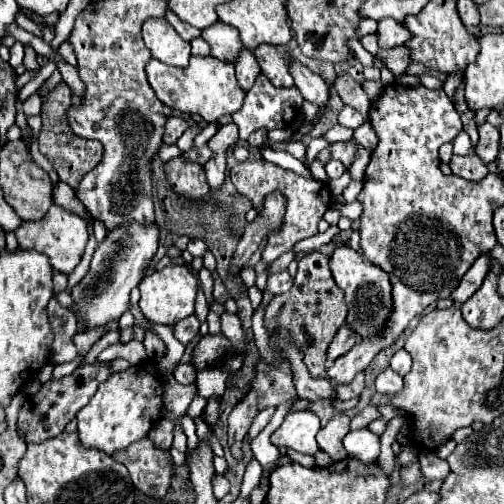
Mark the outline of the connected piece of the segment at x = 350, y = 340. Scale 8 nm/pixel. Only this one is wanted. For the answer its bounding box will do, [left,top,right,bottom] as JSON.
[327,324,357,364]

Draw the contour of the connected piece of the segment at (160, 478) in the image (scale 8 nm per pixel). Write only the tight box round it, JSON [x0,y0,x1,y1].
[113,438,173,498]

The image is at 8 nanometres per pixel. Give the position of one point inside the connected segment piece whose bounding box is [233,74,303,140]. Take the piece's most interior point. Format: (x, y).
(267, 107)

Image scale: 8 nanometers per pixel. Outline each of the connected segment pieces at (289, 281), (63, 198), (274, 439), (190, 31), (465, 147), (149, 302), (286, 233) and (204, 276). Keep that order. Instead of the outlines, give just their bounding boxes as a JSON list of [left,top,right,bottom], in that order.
[[267,270,293,294],[53,180,93,234],[271,410,321,454],[165,10,201,42],[451,132,473,154],[139,266,197,326],[229,160,333,264],[199,267,213,306]]

